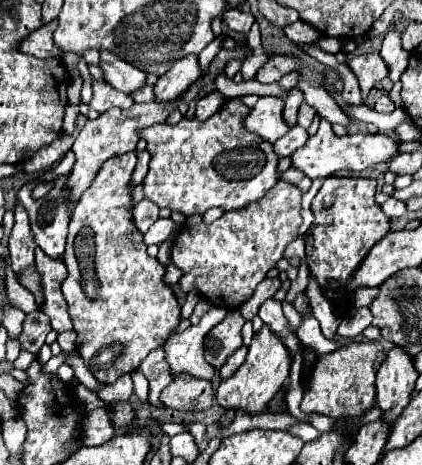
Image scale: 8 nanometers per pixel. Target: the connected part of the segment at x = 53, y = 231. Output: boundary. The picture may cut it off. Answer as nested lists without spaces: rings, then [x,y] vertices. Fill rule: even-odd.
[[[68,174],[64,176],[58,176],[52,180],[52,188],[50,192],[44,196],[44,198],[32,198],[32,190],[36,186],[40,186],[42,182],[40,180],[34,180],[34,182],[28,182],[24,184],[18,192],[16,192],[16,198],[18,202],[24,206],[24,210],[28,212],[30,216],[30,228],[32,228],[32,234],[34,234],[34,242],[52,258],[62,258],[64,254],[64,244],[66,244],[66,234],[68,234],[68,222],[70,222],[70,216],[72,216],[72,202],[70,202],[70,194],[68,194]]]

